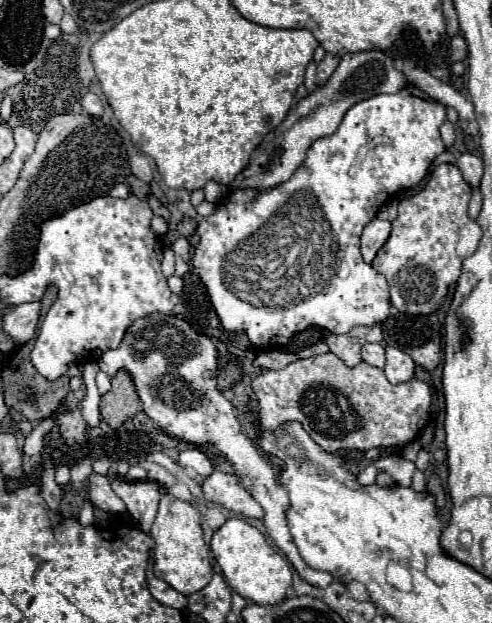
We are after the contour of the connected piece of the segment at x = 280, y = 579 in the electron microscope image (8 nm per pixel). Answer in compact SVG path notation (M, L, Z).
M241 518L227 520L219 530L215 530L211 550L223 570L225 580L241 598L261 606L279 604L287 598L287 590L291 586L289 562L267 544L265 536L255 526L247 524Z

